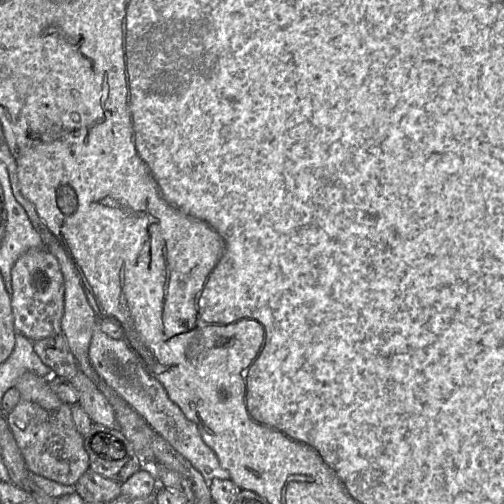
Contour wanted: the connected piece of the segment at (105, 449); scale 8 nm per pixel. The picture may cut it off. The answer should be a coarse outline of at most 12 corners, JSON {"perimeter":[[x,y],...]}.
{"perimeter":[[118,428],[84,437],[89,470],[121,484],[145,466]]}

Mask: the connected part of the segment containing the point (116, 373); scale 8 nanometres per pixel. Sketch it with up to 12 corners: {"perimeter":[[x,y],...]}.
{"perimeter":[[98,321],[89,357],[107,385],[208,483],[230,479],[197,425],[126,340]]}

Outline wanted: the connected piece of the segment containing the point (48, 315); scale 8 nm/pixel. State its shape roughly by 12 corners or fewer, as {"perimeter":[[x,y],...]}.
{"perimeter":[[46,248],[11,270],[16,333],[61,334],[64,279]]}

